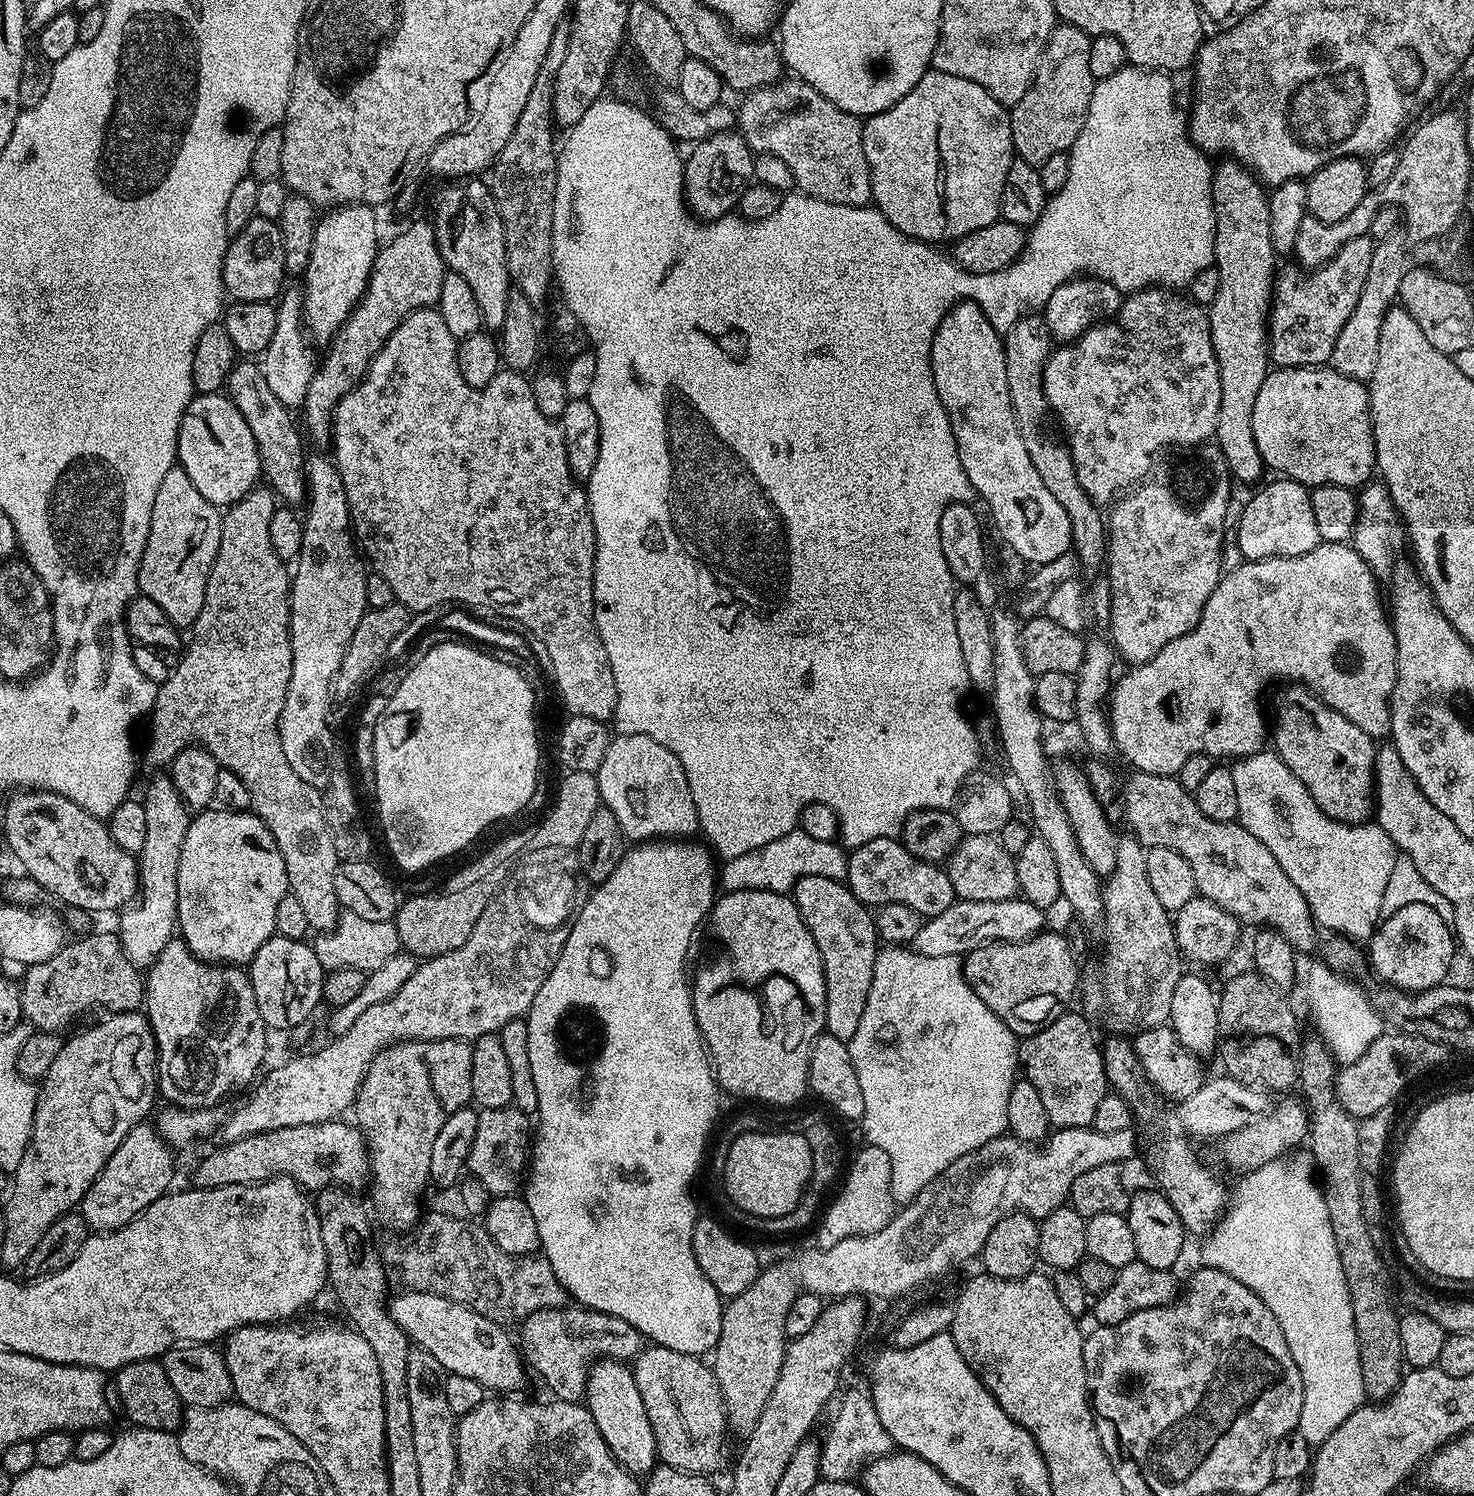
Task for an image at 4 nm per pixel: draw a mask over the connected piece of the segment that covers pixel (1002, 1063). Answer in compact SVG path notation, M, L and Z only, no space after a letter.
M888 946L877 951L874 962L874 982L870 982L870 990L866 998L866 1010L862 1010L862 1022L854 1038L847 1041L850 1050L850 1062L854 1062L854 1074L858 1074L858 1086L862 1086L862 1106L864 1107L864 1136L869 1145L878 1150L886 1150L890 1157L890 1190L893 1201L897 1205L908 1204L918 1193L926 1190L950 1162L962 1158L962 1154L970 1154L970 1150L978 1150L995 1136L1005 1135L1008 1128L1006 1118L1006 1102L1010 1102L1010 1090L1018 1079L1018 1038L1002 1022L1002 1018L992 1014L990 1006L982 1002L970 990L964 980L964 966L957 957L939 956L930 958L921 952L913 952L908 946Z

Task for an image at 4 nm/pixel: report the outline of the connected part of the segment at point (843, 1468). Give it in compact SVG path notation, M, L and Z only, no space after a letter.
M850 1390L842 1396L843 1394L839 1397L839 1400L841 1400L832 1416L826 1438L821 1443L820 1473L827 1480L849 1479L855 1469L857 1471L861 1465L869 1460L887 1455L894 1446L892 1438L886 1432L886 1428L882 1426L875 1404L873 1404L871 1397L865 1391L862 1393L858 1390Z

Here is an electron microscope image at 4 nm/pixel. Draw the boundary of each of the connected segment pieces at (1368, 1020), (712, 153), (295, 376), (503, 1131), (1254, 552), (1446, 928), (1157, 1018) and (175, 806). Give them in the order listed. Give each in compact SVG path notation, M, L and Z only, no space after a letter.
M1323 962L1310 965L1305 972L1303 969L1302 984L1303 980L1304 992L1308 995L1308 1012L1316 1027L1315 1035L1331 1050L1337 1065L1353 1064L1386 1028L1385 1021L1372 1005L1369 993L1364 993L1355 979L1334 971Z
M739 131L719 132L691 145L692 153L684 160L684 198L701 221L729 215L739 205L740 196L753 183L752 157L748 143Z
M287 289L280 297L276 309L276 322L270 345L262 354L264 377L270 390L290 410L303 407L310 378L316 369L316 357L303 323L303 295L299 289Z
M514 1106L481 1111L478 1130L474 1134L474 1146L468 1155L467 1171L478 1177L493 1197L515 1193L529 1167L533 1139L534 1124L529 1113Z
M1276 478L1273 484L1265 486L1248 500L1248 505L1240 512L1240 521L1234 524L1237 544L1241 548L1244 560L1261 560L1275 556L1297 556L1306 554L1322 543L1318 534L1318 525L1314 523L1314 509L1310 507L1310 491L1296 480Z
M1421 904L1402 906L1402 910L1383 917L1382 923L1373 931L1368 946L1366 956L1371 971L1373 968L1384 979L1381 981L1385 985L1409 994L1444 984L1449 979L1452 955L1458 952L1449 921L1438 918L1430 906Z
M1131 834L1121 835L1118 839L1118 859L1114 861L1114 870L1103 881L1102 891L1104 894L1104 918L1102 921L1102 929L1104 928L1104 957L1100 962L1093 966L1088 973L1083 973L1082 979L1079 981L1078 988L1084 992L1084 1007L1082 1012L1084 1016L1091 1018L1093 1021L1101 1020L1106 1027L1109 1028L1109 1033L1112 1034L1132 1034L1137 1030L1145 1028L1158 1028L1167 1025L1170 1021L1170 1002L1174 998L1174 986L1178 986L1178 978L1182 974L1182 957L1180 950L1176 946L1176 929L1174 920L1170 913L1162 906L1162 902L1158 902L1158 898L1154 894L1154 890L1150 887L1150 878L1146 878L1146 858L1147 851L1143 844Z
M171 775L156 776L148 784L148 789L142 795L142 803L146 810L146 842L138 853L140 869L140 891L135 900L119 913L120 928L118 935L126 950L126 958L134 962L137 968L147 969L162 954L162 946L173 939L178 928L176 907L178 906L178 862L182 854L182 842L186 842L186 830L190 819L190 810L182 802L178 790L174 786Z

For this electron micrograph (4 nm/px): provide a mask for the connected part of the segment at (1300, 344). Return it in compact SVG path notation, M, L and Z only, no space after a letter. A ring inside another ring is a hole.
M1371 235L1355 236L1346 242L1321 268L1307 272L1299 266L1279 269L1274 281L1272 307L1268 314L1268 355L1276 368L1319 368L1327 365L1334 354L1334 344L1346 320L1358 303L1366 274L1369 273L1370 258L1374 241Z

